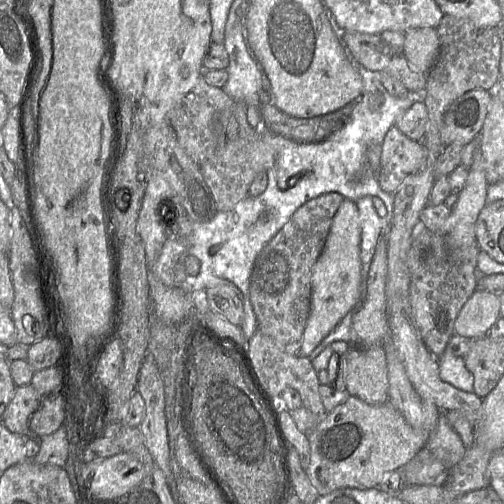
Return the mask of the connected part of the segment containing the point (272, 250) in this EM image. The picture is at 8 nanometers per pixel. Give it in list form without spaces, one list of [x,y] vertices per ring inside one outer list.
[[[330,192],[303,204],[255,259],[249,294],[258,329],[288,354],[297,355],[300,351],[311,310],[312,269],[324,248],[334,216],[344,199],[340,193]]]

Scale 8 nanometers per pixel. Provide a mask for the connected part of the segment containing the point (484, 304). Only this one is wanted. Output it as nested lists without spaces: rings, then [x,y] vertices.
[[[477,289],[460,310],[454,324],[454,332],[469,339],[487,336],[500,316],[499,295]]]

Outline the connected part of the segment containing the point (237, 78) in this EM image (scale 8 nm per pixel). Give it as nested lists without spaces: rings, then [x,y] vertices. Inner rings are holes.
[[[237,11],[228,14],[224,46],[229,64],[226,69],[228,80],[222,89],[236,102],[243,102],[247,106],[260,106],[262,78],[259,63],[250,49],[248,51],[248,38],[244,38],[242,21]]]

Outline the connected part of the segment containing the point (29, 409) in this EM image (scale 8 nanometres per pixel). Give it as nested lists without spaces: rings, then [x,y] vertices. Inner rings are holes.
[[[31,383],[17,386],[9,405],[3,413],[3,424],[12,433],[24,437],[35,437],[30,431],[29,423],[40,402]]]

